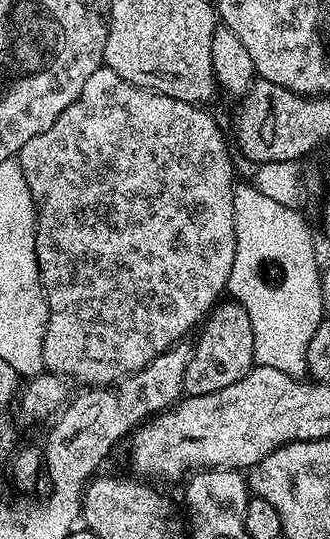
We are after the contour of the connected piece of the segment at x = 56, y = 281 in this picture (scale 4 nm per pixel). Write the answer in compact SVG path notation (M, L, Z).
M103 64L99 66L92 76L88 76L80 96L60 116L56 116L56 124L48 128L48 132L40 132L40 136L32 136L28 144L16 155L16 161L24 172L24 180L28 180L28 188L32 192L34 201L34 227L36 228L36 260L38 261L38 274L42 278L42 293L46 295L46 307L50 309L50 319L46 325L46 335L44 336L44 364L46 370L52 374L59 374L60 377L69 380L71 383L83 382L81 385L86 388L97 388L100 386L113 386L121 378L126 378L129 374L135 374L140 368L152 364L156 356L160 356L168 348L172 348L178 342L187 337L186 333L190 329L197 327L214 309L216 303L223 297L228 276L232 272L232 260L236 256L236 228L234 227L234 162L230 159L230 150L226 147L226 142L222 139L222 130L218 127L218 122L201 105L176 100L172 96L157 94L155 90L143 90L140 86L133 86L131 82L126 82L116 72L112 72L110 67Z

